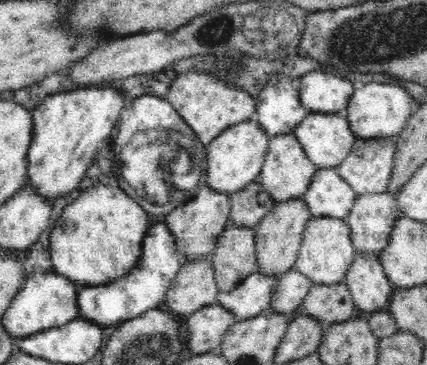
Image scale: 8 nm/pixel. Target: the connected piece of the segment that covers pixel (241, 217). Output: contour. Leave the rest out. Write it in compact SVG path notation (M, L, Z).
M258 181L246 184L245 188L231 193L229 198L232 206L231 223L252 229L270 212L275 203Z

